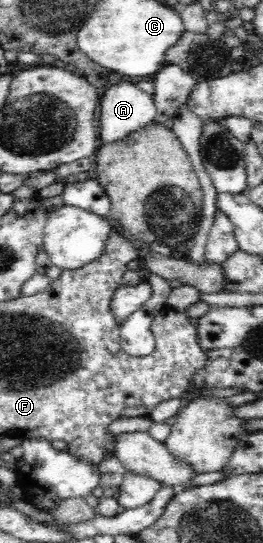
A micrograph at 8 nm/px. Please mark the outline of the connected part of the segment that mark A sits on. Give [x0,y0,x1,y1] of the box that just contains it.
[100,82,157,144]

